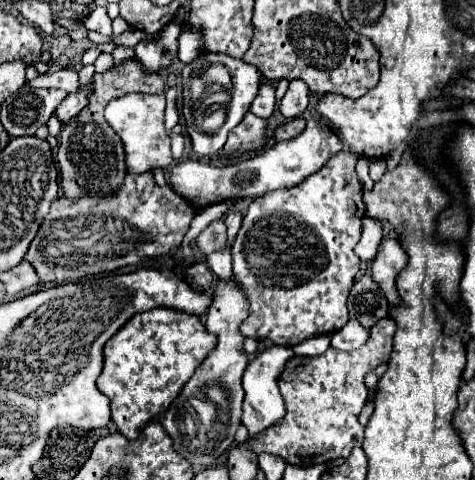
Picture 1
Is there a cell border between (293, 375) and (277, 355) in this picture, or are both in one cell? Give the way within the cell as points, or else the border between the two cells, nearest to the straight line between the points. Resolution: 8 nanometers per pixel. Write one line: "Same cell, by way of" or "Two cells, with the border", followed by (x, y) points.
Two cells, with the border (271, 425), (274, 425), (285, 416), (285, 404), (278, 382), (281, 373), (285, 370), (285, 365), (295, 356)

